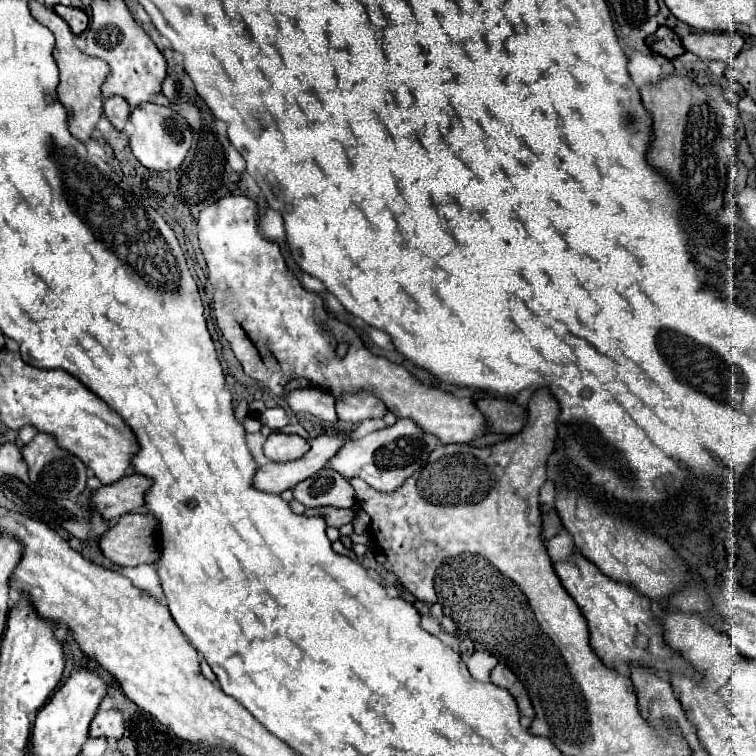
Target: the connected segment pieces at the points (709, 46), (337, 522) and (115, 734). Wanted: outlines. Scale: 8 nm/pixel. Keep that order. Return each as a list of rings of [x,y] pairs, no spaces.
[[[694,32],[682,38],[682,46],[700,60],[720,60],[728,64],[742,50],[744,38],[734,32]]]
[[[316,508],[316,510],[306,510],[308,516],[320,516],[324,518],[326,526],[334,526],[340,528],[344,524],[350,524],[354,520],[354,508],[346,508],[346,510],[338,510],[338,508]]]
[[[100,710],[90,724],[90,736],[106,736],[106,738],[122,738],[124,734],[124,718],[120,710]]]

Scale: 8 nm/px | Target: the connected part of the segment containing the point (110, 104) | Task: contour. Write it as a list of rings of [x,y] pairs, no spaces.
[[[112,96],[104,102],[104,114],[114,124],[116,130],[124,130],[124,124],[130,116],[130,106],[122,96]]]

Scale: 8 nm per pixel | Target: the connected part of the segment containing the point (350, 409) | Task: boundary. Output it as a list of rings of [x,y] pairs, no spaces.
[[[350,394],[344,396],[336,402],[336,414],[340,420],[344,422],[352,422],[352,424],[360,424],[368,418],[382,418],[386,414],[386,406],[382,400],[378,400],[372,394]]]

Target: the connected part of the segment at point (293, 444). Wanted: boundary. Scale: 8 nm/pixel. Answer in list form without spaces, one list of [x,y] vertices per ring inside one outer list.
[[[274,432],[268,436],[264,444],[264,454],[266,458],[274,462],[288,462],[288,460],[298,460],[310,450],[308,440],[302,436],[292,436],[292,434],[282,434]]]

